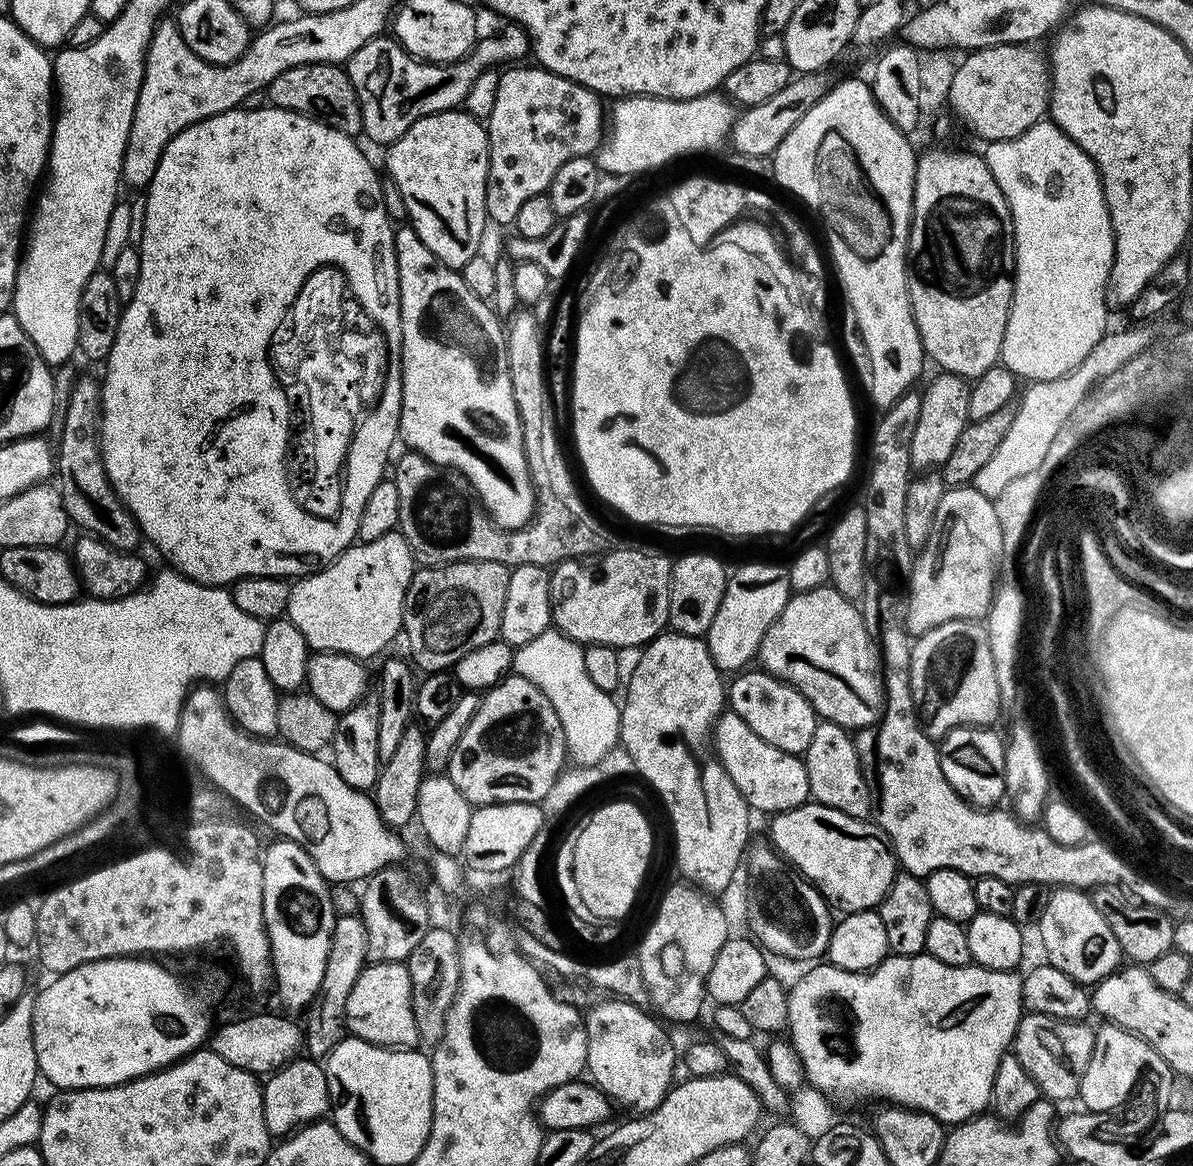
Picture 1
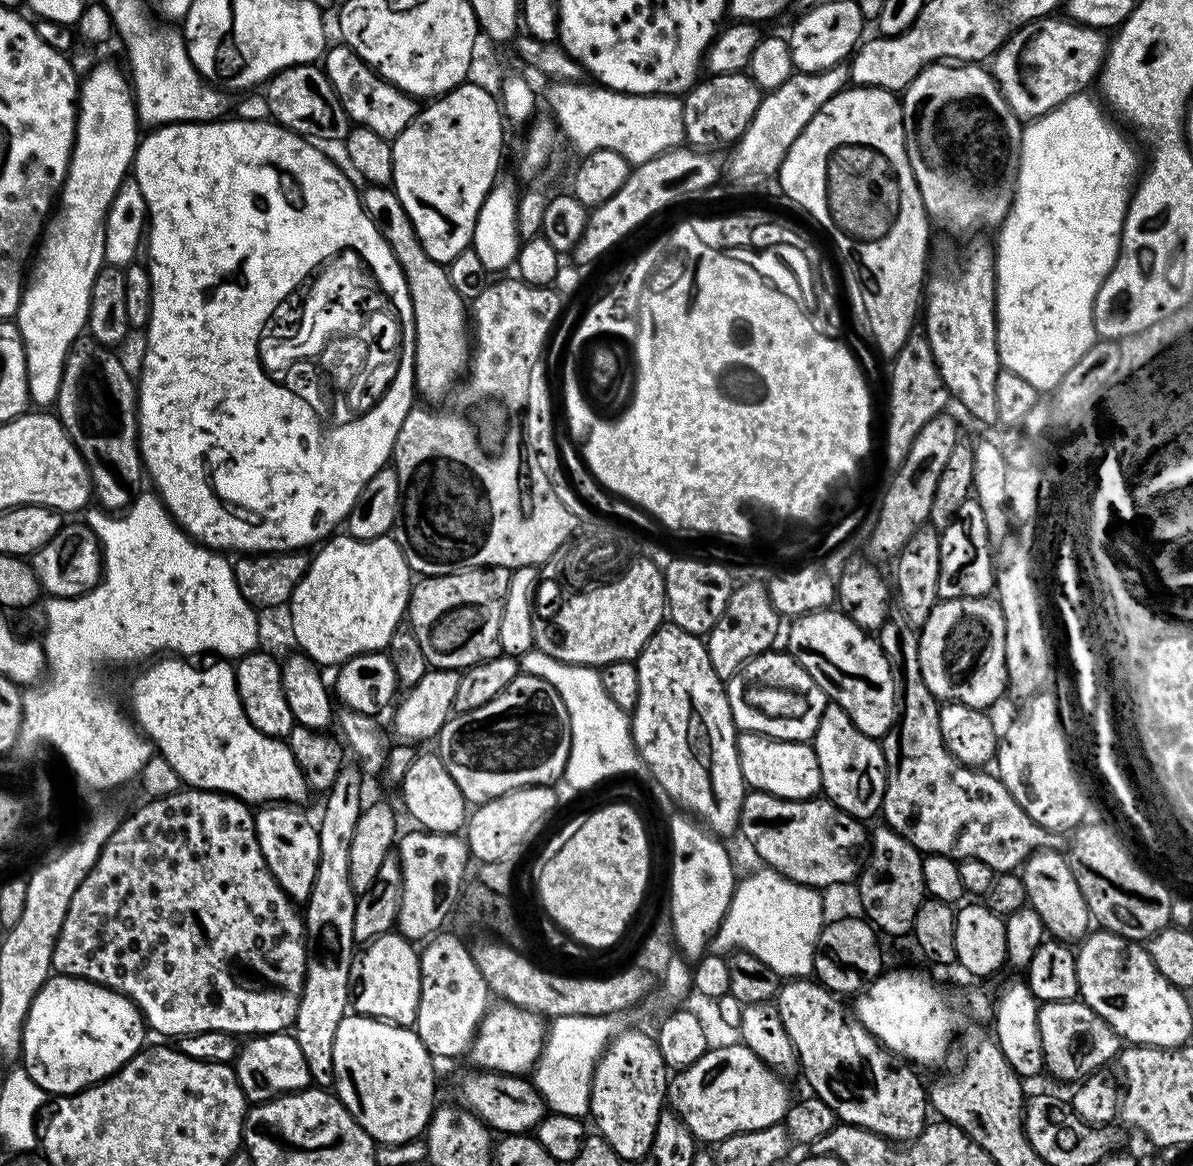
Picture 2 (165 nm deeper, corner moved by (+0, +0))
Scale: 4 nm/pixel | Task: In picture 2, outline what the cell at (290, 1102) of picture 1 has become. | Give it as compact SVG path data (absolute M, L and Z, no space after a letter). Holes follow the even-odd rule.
M269 1032L257 1035L248 1045L237 1051L234 1067L236 1081L240 1084L245 1097L252 1102L263 1102L290 1092L299 1092L309 1087L310 1077L306 1058L298 1046L295 1035L283 1032Z

